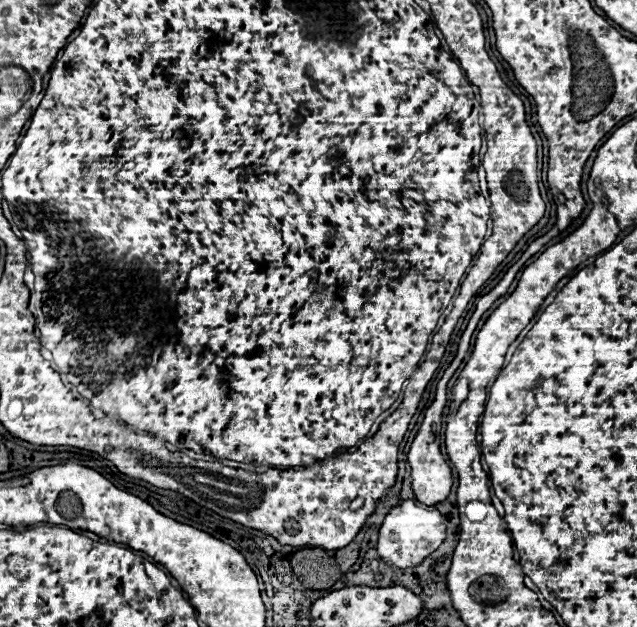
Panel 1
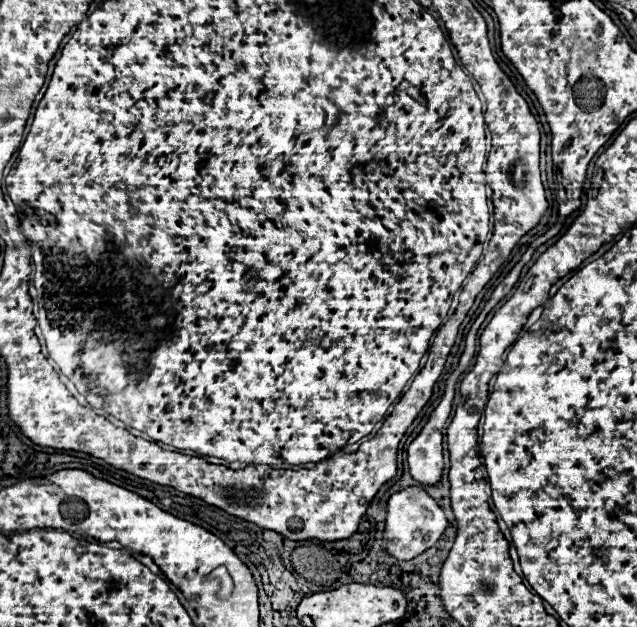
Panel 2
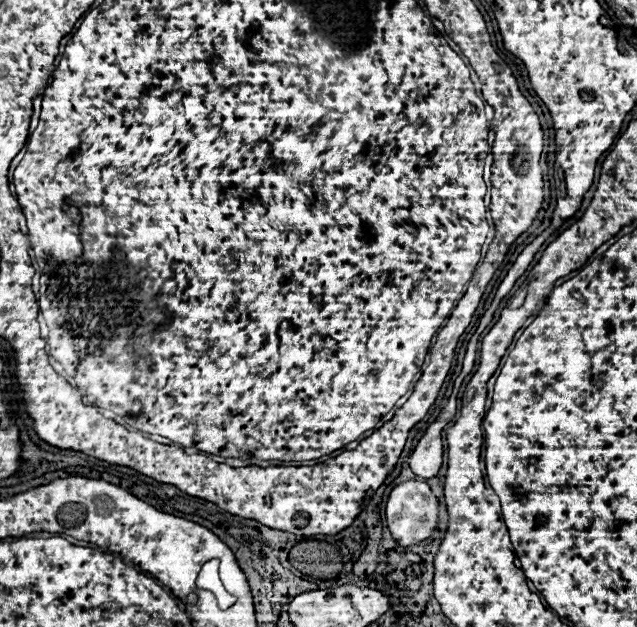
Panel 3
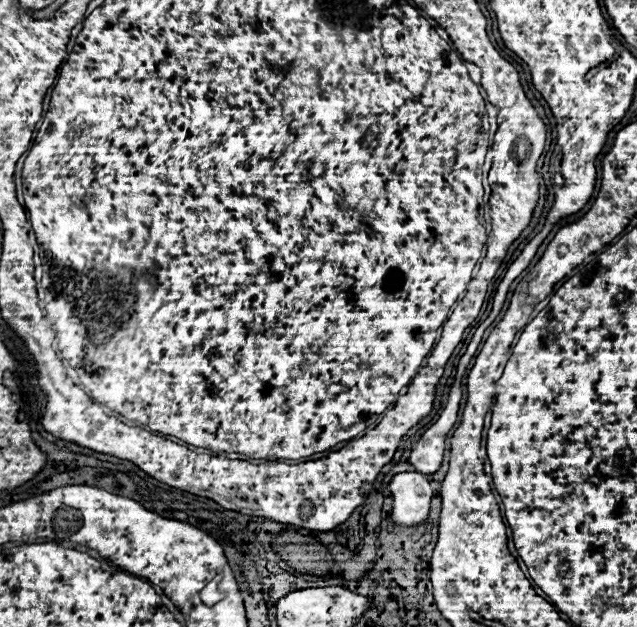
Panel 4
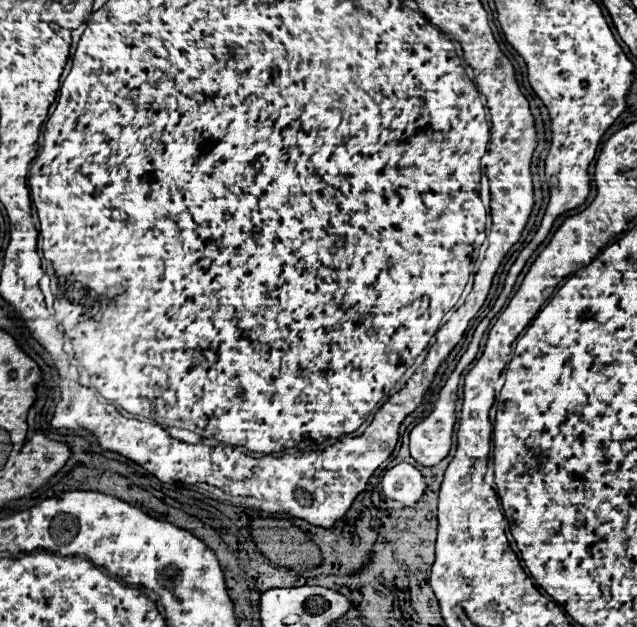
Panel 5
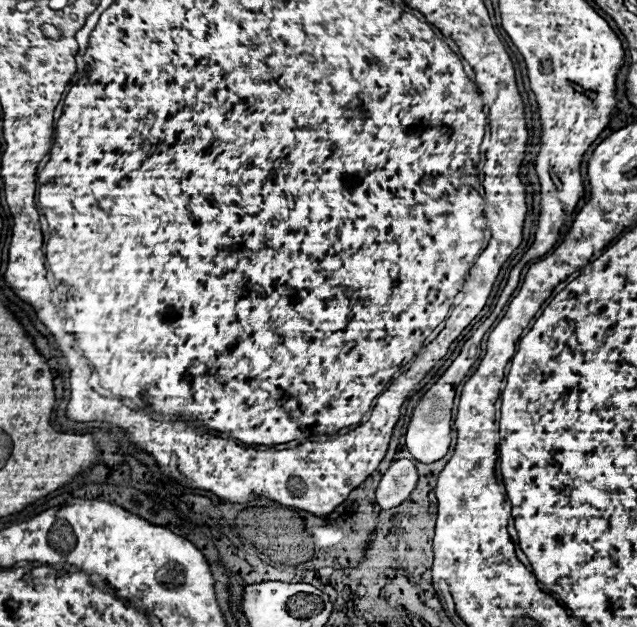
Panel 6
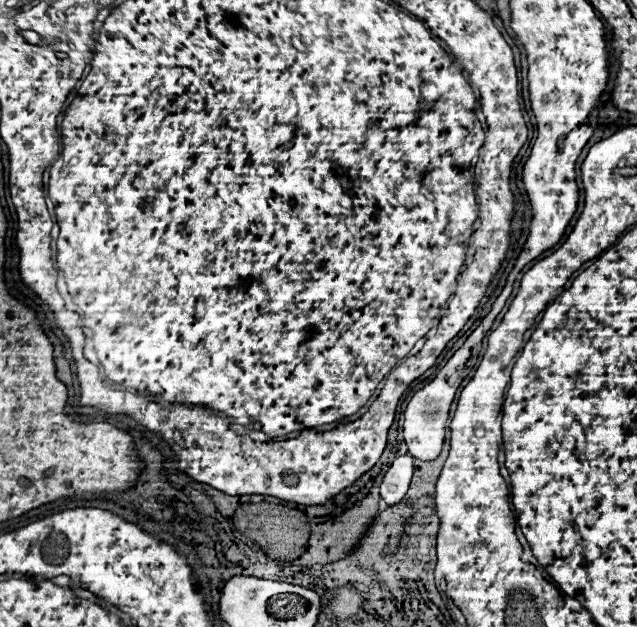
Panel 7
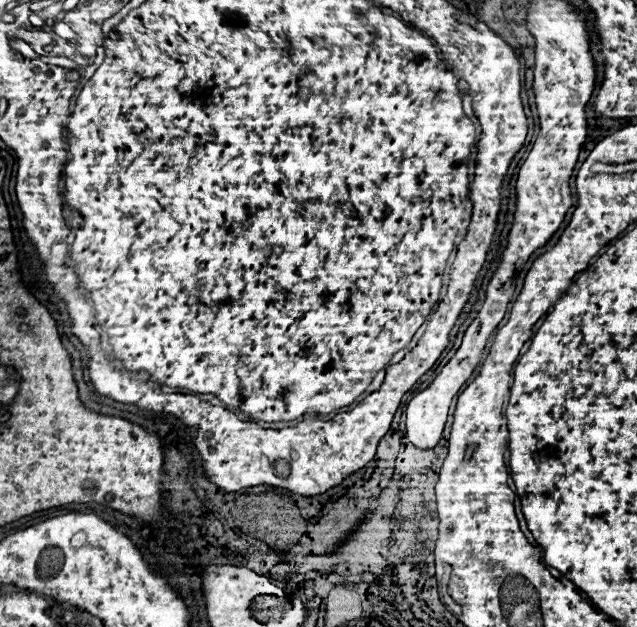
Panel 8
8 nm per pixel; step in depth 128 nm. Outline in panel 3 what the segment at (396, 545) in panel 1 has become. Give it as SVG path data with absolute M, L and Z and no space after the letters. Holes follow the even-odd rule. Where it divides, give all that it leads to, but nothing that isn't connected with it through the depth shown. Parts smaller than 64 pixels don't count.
M408 480L398 484L388 498L386 504L386 514L388 514L388 528L394 536L394 540L400 544L400 548L412 548L432 536L440 522L440 510L438 510L438 498L432 494L426 482L418 480Z

